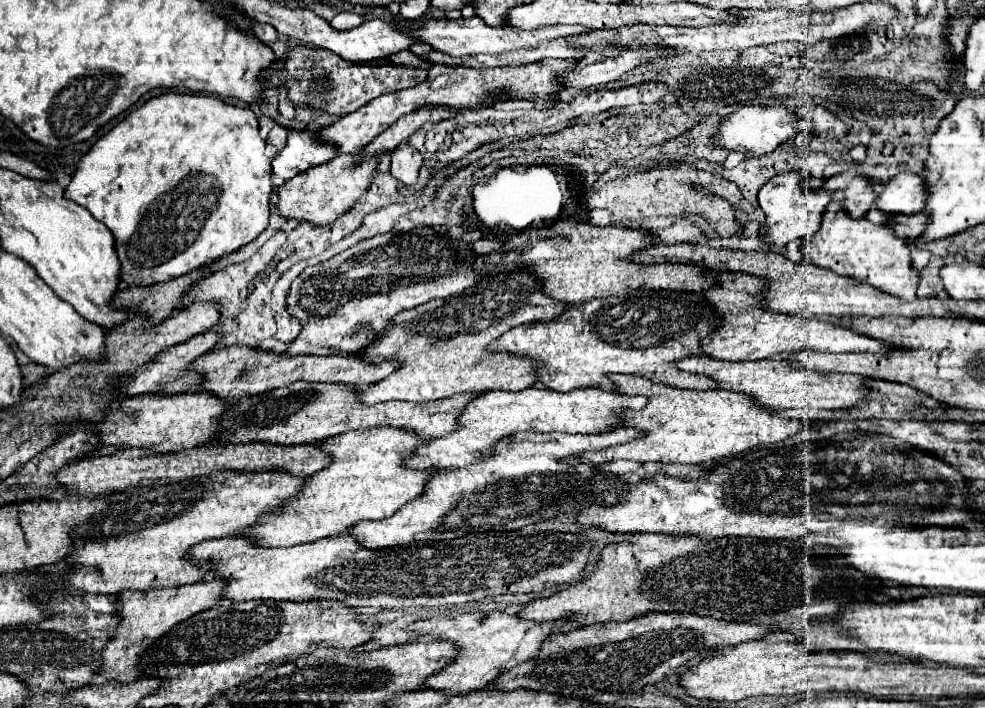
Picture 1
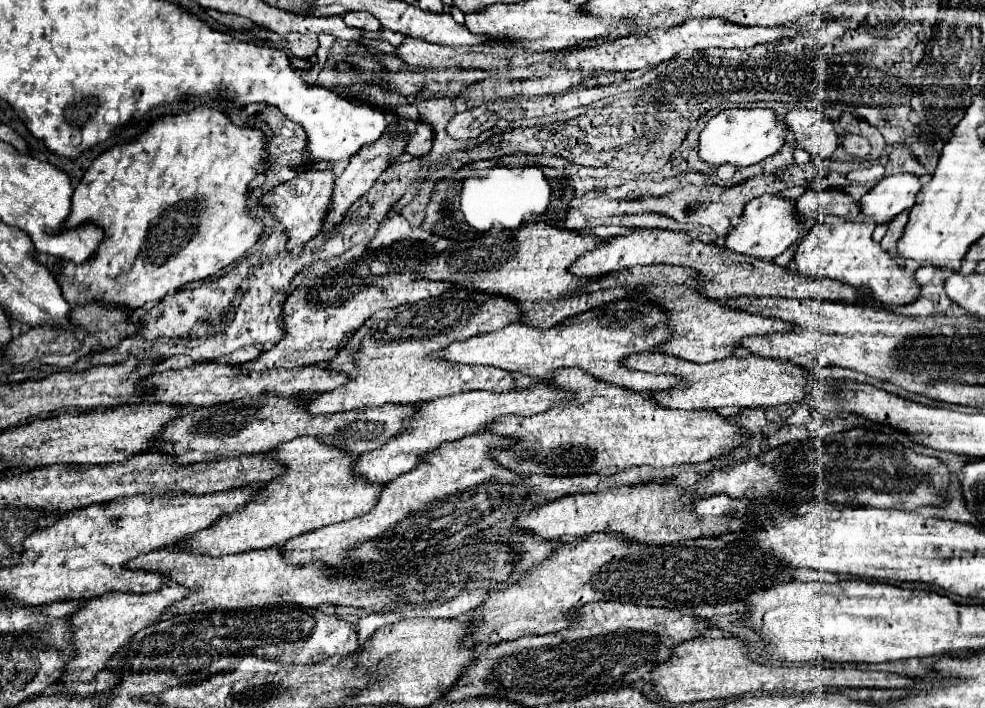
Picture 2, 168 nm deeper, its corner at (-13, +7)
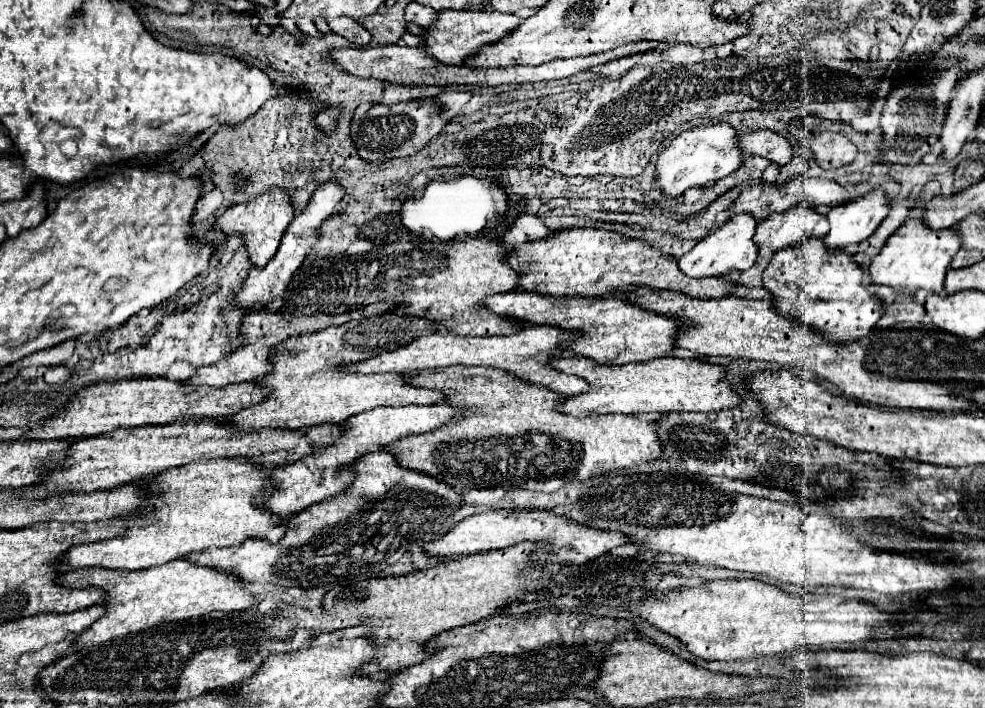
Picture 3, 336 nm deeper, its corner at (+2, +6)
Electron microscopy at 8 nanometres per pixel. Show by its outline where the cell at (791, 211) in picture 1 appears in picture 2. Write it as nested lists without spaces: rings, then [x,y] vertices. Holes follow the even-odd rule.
[[[764,194],[764,196],[746,204],[746,208],[740,216],[740,222],[726,236],[724,248],[732,250],[736,254],[746,254],[746,256],[770,262],[778,254],[782,254],[786,248],[790,248],[798,240],[800,232],[802,232],[802,222],[796,218],[794,200]]]

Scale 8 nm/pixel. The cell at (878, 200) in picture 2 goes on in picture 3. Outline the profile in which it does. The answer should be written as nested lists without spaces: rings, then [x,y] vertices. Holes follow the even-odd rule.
[[[873,187],[849,203],[831,207],[827,213],[831,223],[831,231],[825,237],[827,249],[845,249],[849,245],[859,245],[863,239],[873,235],[887,213],[889,199],[883,187]]]

